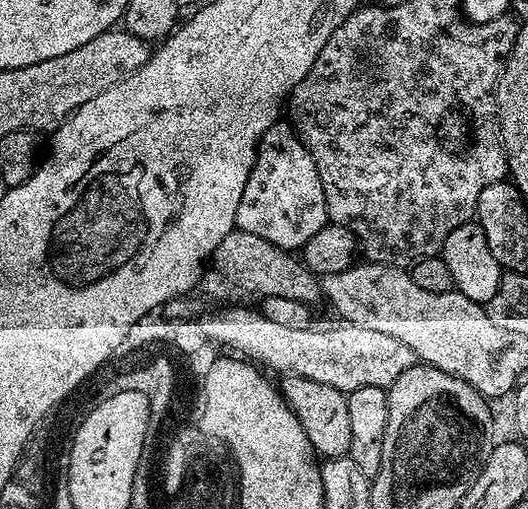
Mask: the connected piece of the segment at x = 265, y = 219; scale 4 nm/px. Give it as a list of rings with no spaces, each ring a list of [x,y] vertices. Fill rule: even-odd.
[[[288,122],[274,124],[258,141],[258,150],[254,153],[254,164],[250,167],[248,180],[244,182],[244,192],[240,194],[240,206],[236,206],[234,219],[237,231],[256,234],[272,246],[280,246],[287,250],[300,250],[328,223],[326,203],[324,202],[324,186],[320,186],[320,174],[316,174],[316,162],[312,162],[312,154],[300,142],[294,127]]]

